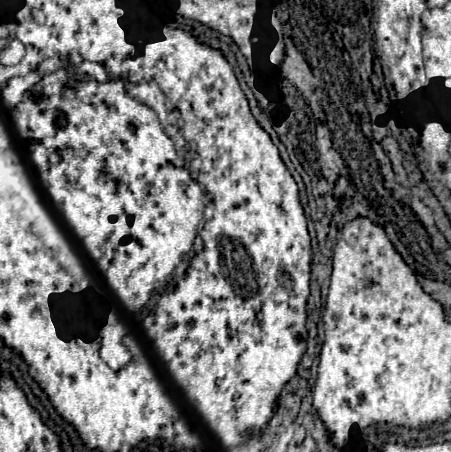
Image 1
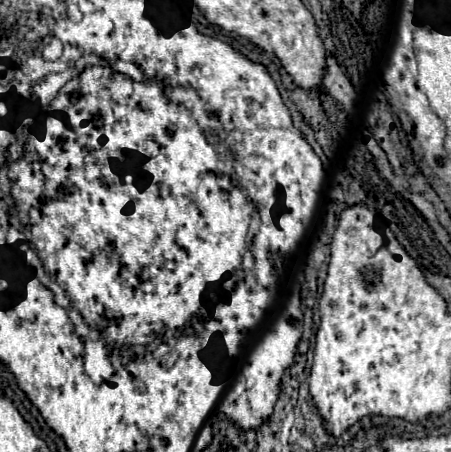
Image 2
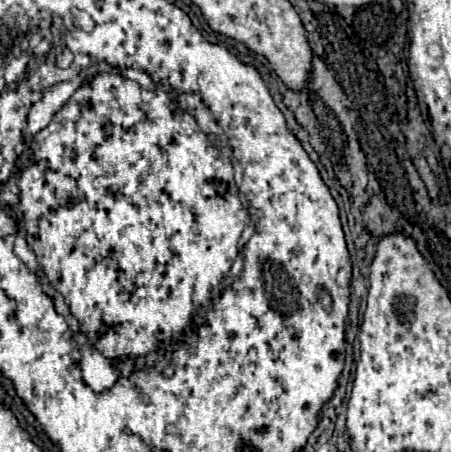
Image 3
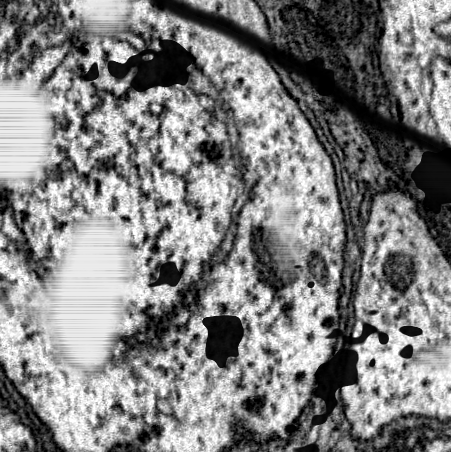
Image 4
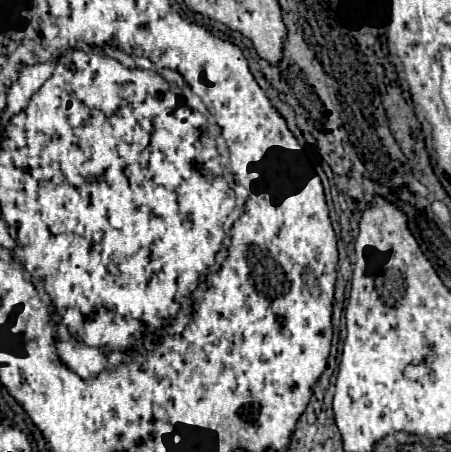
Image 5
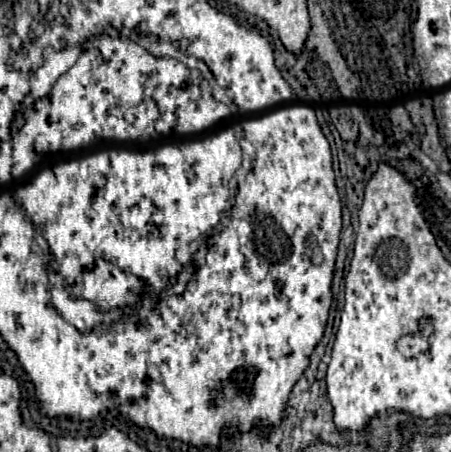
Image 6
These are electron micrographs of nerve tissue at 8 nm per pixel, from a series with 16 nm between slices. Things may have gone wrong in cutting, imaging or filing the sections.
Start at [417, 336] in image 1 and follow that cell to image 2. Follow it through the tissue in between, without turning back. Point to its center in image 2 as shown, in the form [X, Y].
[388, 349]

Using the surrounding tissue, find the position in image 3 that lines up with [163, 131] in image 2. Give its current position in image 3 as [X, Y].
[167, 140]

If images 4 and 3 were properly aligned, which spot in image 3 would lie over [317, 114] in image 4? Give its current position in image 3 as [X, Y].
[323, 154]

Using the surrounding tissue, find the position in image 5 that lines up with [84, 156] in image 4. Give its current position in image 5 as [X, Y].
[75, 170]

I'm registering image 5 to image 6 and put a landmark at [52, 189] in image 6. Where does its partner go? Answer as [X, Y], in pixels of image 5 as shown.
[50, 247]

